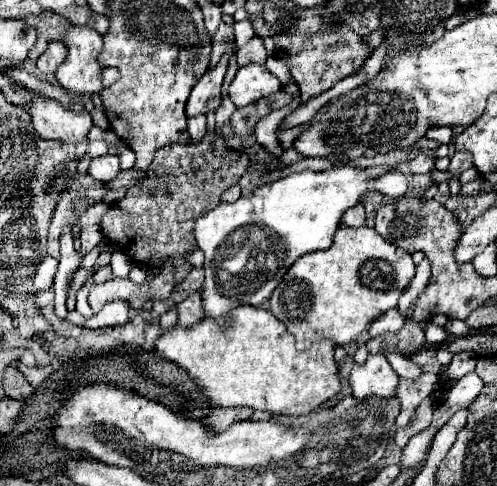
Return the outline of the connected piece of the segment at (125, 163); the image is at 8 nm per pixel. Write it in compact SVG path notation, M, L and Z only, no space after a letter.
M121 141L116 144L116 147L119 149L118 158L121 169L128 170L133 168L136 160L134 152Z

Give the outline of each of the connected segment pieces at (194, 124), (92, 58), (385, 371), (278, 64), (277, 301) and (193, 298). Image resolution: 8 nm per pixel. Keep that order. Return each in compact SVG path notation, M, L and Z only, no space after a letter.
M198 114L198 116L188 118L188 132L190 132L192 142L194 140L202 140L202 136L206 134L206 116Z
M70 24L64 34L62 42L68 48L66 60L56 70L56 80L66 90L74 90L80 94L98 94L104 86L100 82L100 64L96 64L96 52L100 52L102 38L90 26L76 26Z
M368 354L368 360L364 364L354 364L348 380L356 398L364 398L370 394L382 398L396 396L398 376L384 354Z
M268 56L266 66L268 66L268 70L270 70L272 74L276 74L276 78L282 82L282 88L292 80L290 66L288 66L282 58L278 58L278 56Z
M340 224L328 250L300 256L280 280L270 296L272 314L282 320L296 338L300 350L316 340L334 340L336 344L356 342L376 314L396 308L398 296L414 276L412 256L388 244L374 228L350 228Z
M196 290L192 292L186 300L178 304L178 324L180 326L192 326L198 320L204 318L204 308L202 308L202 292Z

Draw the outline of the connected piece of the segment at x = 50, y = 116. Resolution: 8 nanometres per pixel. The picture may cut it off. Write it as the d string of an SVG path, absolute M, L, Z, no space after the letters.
M16 80L12 82L14 86L20 86L24 92L30 94L30 100L24 104L24 110L30 114L34 130L40 138L48 136L52 140L70 140L76 144L88 134L92 126L92 118L86 110L80 112L66 110L58 100L46 98L38 90L28 90Z

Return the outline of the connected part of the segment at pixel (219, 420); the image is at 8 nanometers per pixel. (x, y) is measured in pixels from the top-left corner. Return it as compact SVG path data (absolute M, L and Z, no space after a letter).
M212 408L212 412L208 414L208 418L204 418L204 422L210 424L210 428L214 430L222 430L228 428L232 420L248 420L252 412L254 412L252 408Z

